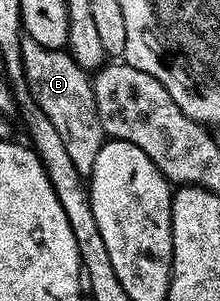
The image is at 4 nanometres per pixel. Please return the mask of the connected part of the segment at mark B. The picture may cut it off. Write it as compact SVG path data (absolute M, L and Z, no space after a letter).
M24 37L22 43L23 75L27 87L31 89L33 100L41 108L41 112L49 116L53 128L57 128L57 133L73 159L73 168L77 168L77 172L84 176L91 175L105 135L101 120L97 116L95 88L88 71L82 70L66 49L41 48L41 44L28 37Z

